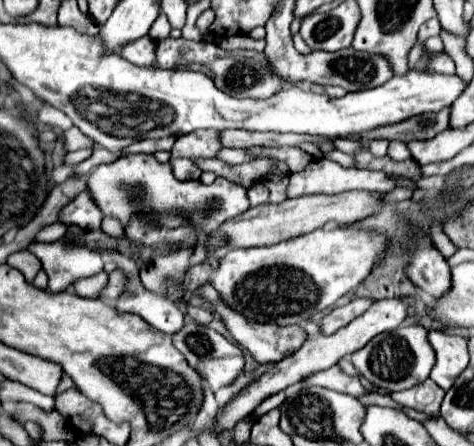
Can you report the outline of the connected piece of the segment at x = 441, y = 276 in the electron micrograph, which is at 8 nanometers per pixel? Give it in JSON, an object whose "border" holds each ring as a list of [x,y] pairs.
{"border":[[[423,238],[409,260],[409,268],[407,268],[409,280],[413,280],[413,284],[417,284],[423,292],[437,298],[449,292],[449,284],[451,284],[449,272],[451,270],[447,260],[427,238]]]}

